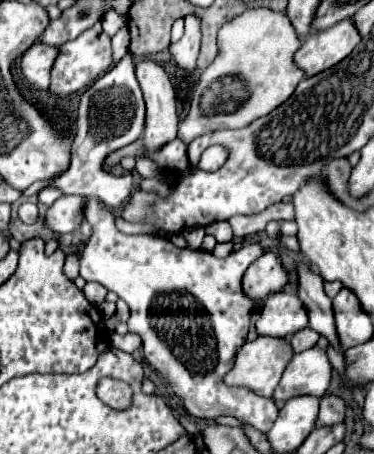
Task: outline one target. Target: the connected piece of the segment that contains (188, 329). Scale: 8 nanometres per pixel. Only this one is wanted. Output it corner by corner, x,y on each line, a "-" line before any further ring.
86,199
84,217
92,225
92,237
80,253
80,277
104,285
108,291
114,291
128,303
128,331
140,335
146,361
170,383
174,393
182,399
186,411
194,417
232,415
250,423
258,431
268,433
278,417
276,403
256,395
246,387
228,387
222,381
226,371
234,365
236,351
246,343
246,333
250,327
254,301
242,295
242,275
264,253
264,249
258,243
248,243
226,259
218,259
202,249
174,247
166,237
160,235
124,235
116,229
112,211
102,207
102,203
96,199

